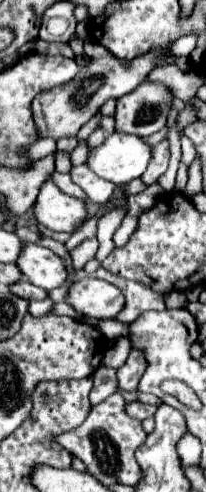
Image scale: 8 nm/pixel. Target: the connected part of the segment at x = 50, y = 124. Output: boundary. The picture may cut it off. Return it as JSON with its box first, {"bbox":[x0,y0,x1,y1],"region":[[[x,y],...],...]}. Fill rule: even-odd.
{"bbox":[32,49,164,141],"region":[[[106,49],[90,53],[90,65],[86,65],[74,79],[70,79],[66,85],[56,85],[54,89],[38,93],[38,97],[34,97],[32,113],[34,123],[38,125],[38,137],[50,137],[54,141],[62,137],[74,137],[80,131],[80,127],[94,117],[94,113],[102,107],[102,103],[108,97],[122,97],[136,89],[144,81],[144,77],[154,69],[154,59],[162,51],[164,49],[154,49],[144,57],[136,57],[130,61],[130,67],[124,67]]]}

